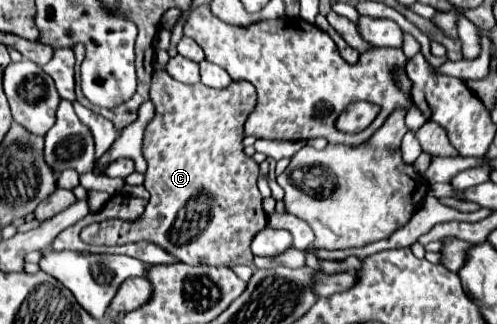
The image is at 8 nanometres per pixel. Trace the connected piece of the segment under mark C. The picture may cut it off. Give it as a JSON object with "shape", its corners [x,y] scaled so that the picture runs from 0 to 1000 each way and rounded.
{"shape":[[[312,213],[304,244],[304,312],[312,324],[312,361],[292,398],[288,485],[296,497],[292,583],[300,590],[300,627],[276,682],[215,676],[179,694],[163,713],[163,738],[187,756],[252,756],[272,744],[300,744],[332,769],[376,818],[505,818],[505,744],[537,694],[537,664],[525,633],[525,596],[517,583],[521,509],[489,472],[489,386],[513,330],[513,275],[497,250],[469,250],[457,275],[421,275],[404,256],[372,262],[352,250],[328,213]]]}

